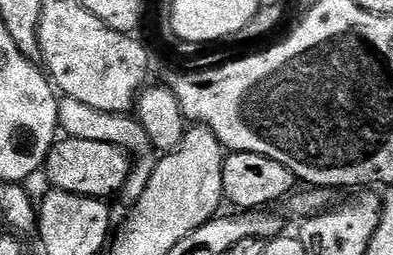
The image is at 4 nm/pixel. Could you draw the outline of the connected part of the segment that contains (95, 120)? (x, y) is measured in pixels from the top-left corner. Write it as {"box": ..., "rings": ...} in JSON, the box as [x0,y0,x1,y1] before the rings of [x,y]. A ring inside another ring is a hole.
{"box":[58,97,156,203],"rings":[[[62,97],[58,102],[58,123],[61,132],[67,137],[92,139],[96,143],[112,143],[116,147],[126,150],[131,158],[136,160],[130,170],[130,178],[126,180],[126,186],[122,188],[121,200],[124,199],[127,203],[133,203],[140,199],[140,195],[144,195],[144,187],[148,187],[148,179],[152,179],[156,157],[152,152],[148,133],[136,116],[96,111],[96,107],[87,107],[86,104],[79,103],[77,99]]]}

